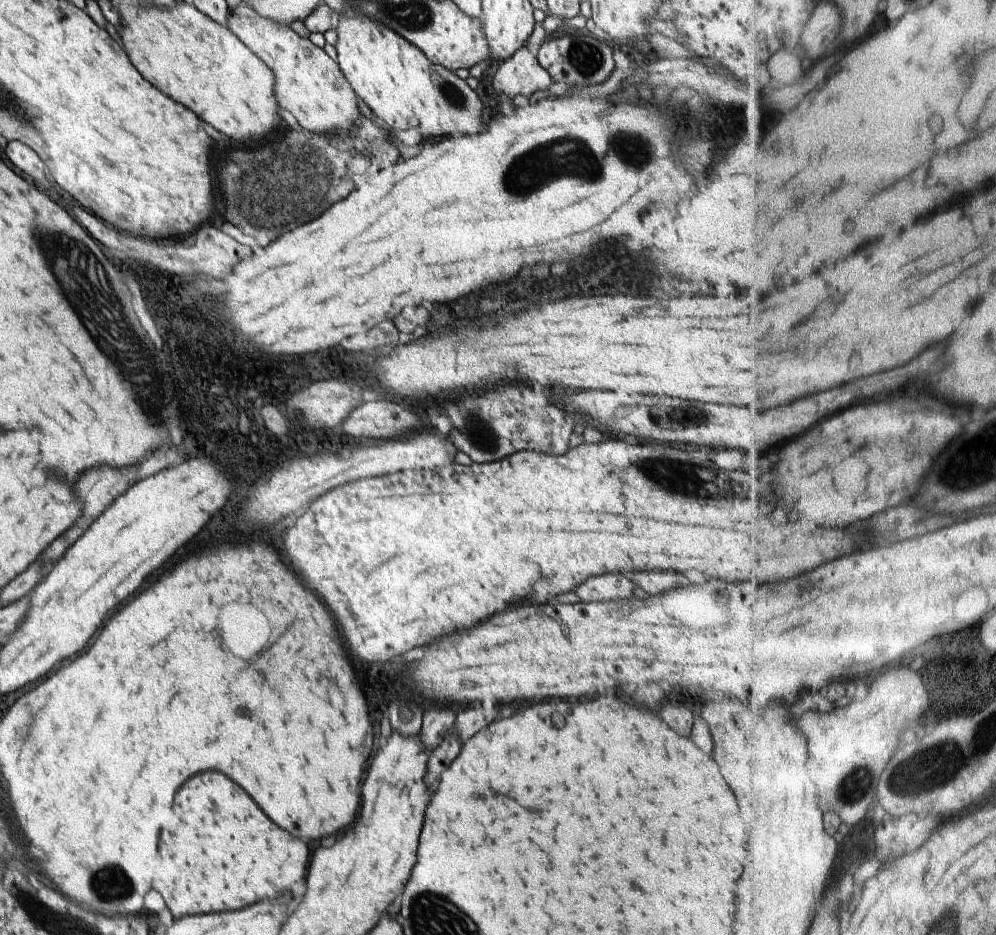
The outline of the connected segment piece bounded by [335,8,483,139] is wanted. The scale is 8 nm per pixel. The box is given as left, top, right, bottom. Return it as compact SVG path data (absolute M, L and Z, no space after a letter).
M346 8L346 13L342 13L339 18L338 28L335 29L338 33L338 42L335 45L337 64L356 95L362 98L382 122L386 122L386 126L390 126L393 131L413 128L424 139L430 136L452 137L456 132L472 135L482 130L482 101L465 80L440 65L432 64L422 50L400 34L364 14L356 13L352 8Z

